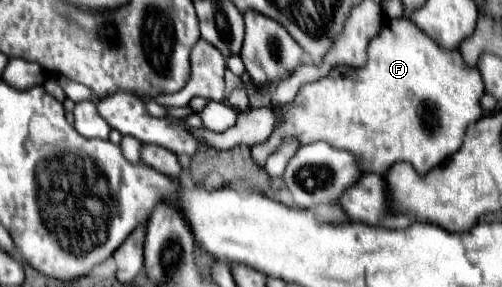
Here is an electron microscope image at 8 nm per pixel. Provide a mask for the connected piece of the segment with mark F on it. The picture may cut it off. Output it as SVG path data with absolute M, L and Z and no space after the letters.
M407 18L387 20L381 32L367 46L365 66L333 68L325 78L303 84L293 102L275 108L275 116L281 122L277 122L273 134L265 142L251 146L251 158L255 164L265 166L269 154L279 150L287 138L295 138L299 144L323 140L335 150L349 150L357 154L357 162L361 162L361 170L365 172L383 174L391 164L403 160L413 164L417 172L425 174L459 150L467 126L483 116L483 108L479 104L483 90L485 86L481 86L477 66L465 66L457 50L443 50L437 42L433 42L433 38L421 34L421 30L417 30L417 26L413 26Z

